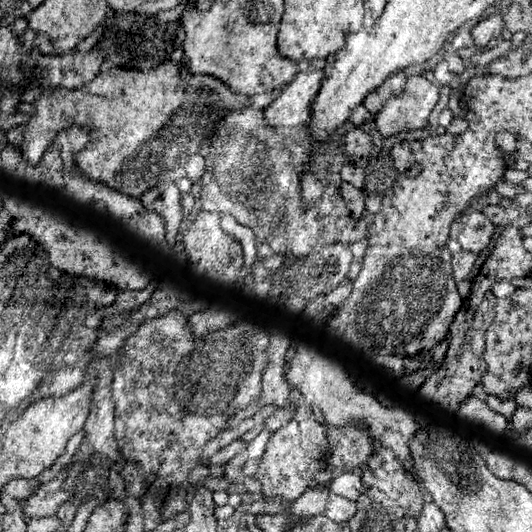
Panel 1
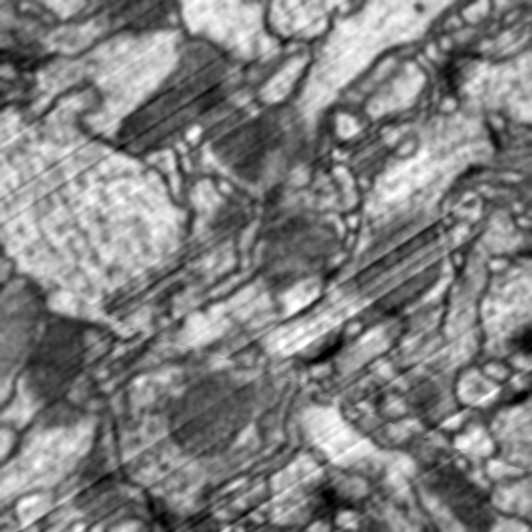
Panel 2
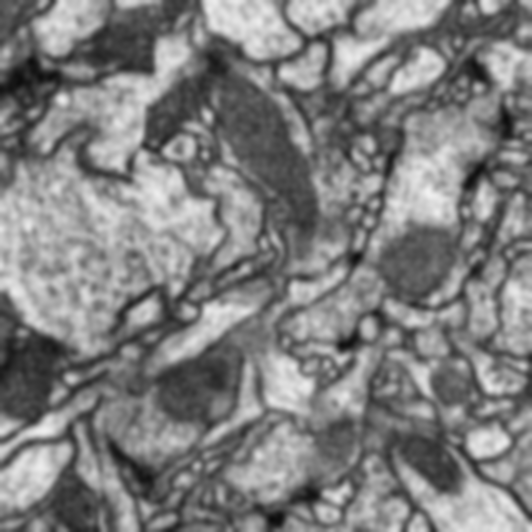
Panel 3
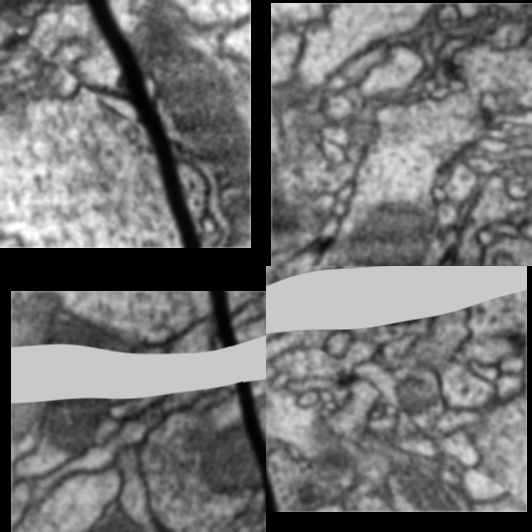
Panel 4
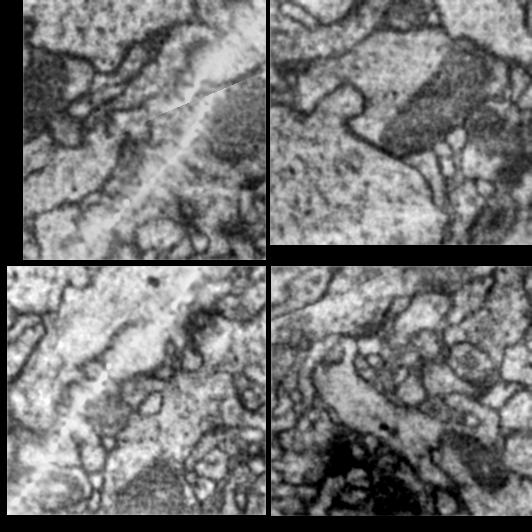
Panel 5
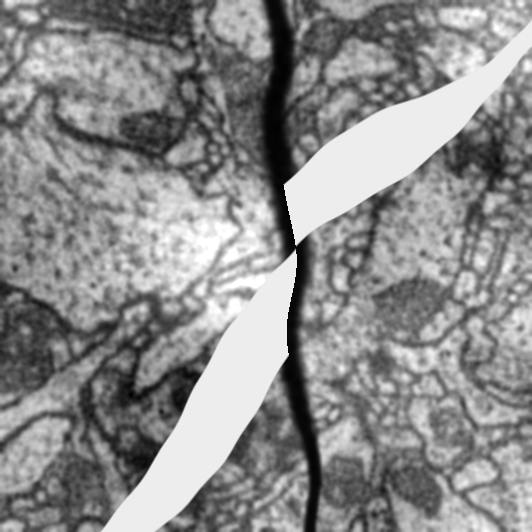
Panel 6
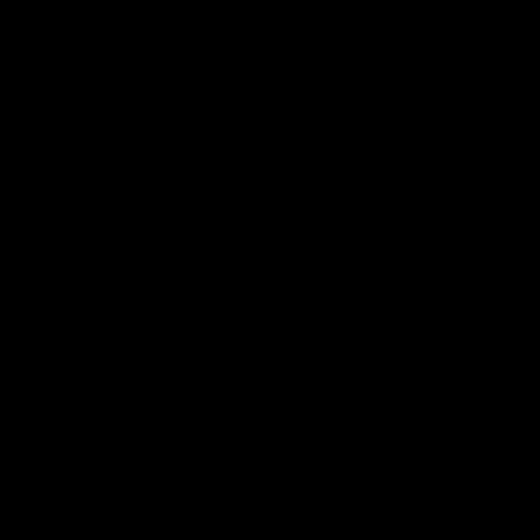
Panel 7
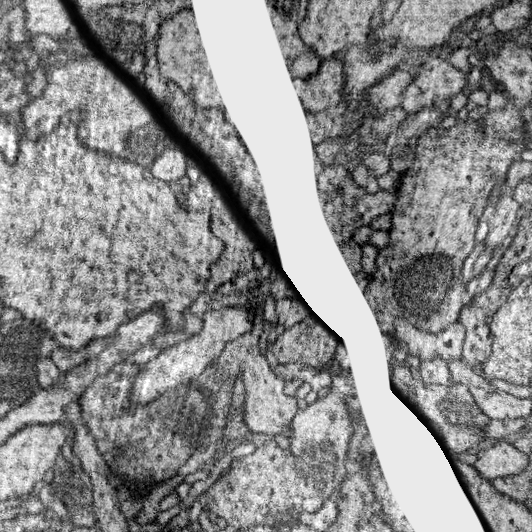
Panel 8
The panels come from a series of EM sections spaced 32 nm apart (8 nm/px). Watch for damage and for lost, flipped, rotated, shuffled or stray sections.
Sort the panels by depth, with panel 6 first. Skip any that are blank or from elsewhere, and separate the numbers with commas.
6, 8, 3, 4, 1, 2, 5

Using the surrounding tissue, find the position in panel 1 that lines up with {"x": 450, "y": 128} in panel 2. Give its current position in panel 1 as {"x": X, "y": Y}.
{"x": 460, "y": 149}

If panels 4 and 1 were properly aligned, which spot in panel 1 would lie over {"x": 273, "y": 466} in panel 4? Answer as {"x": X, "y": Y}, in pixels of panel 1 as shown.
{"x": 296, "y": 427}

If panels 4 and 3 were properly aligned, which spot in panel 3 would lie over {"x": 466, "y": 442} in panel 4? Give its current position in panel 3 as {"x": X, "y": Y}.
{"x": 500, "y": 426}

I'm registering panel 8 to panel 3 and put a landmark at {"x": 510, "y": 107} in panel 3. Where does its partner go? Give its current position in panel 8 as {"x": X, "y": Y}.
{"x": 531, "y": 121}

